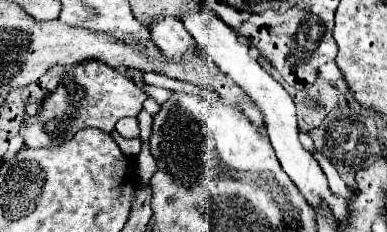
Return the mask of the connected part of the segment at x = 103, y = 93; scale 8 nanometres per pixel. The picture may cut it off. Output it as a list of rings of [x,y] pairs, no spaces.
[[[86,60],[74,68],[68,68],[58,88],[42,100],[38,112],[26,120],[20,128],[20,136],[26,146],[58,146],[70,140],[82,128],[100,128],[104,132],[112,132],[114,124],[126,116],[138,116],[142,110],[142,102],[148,96],[120,72],[102,64],[100,60]]]

